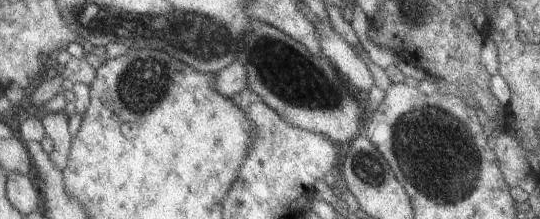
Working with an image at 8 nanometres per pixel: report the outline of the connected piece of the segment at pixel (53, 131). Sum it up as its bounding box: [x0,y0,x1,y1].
[40,109,72,169]

